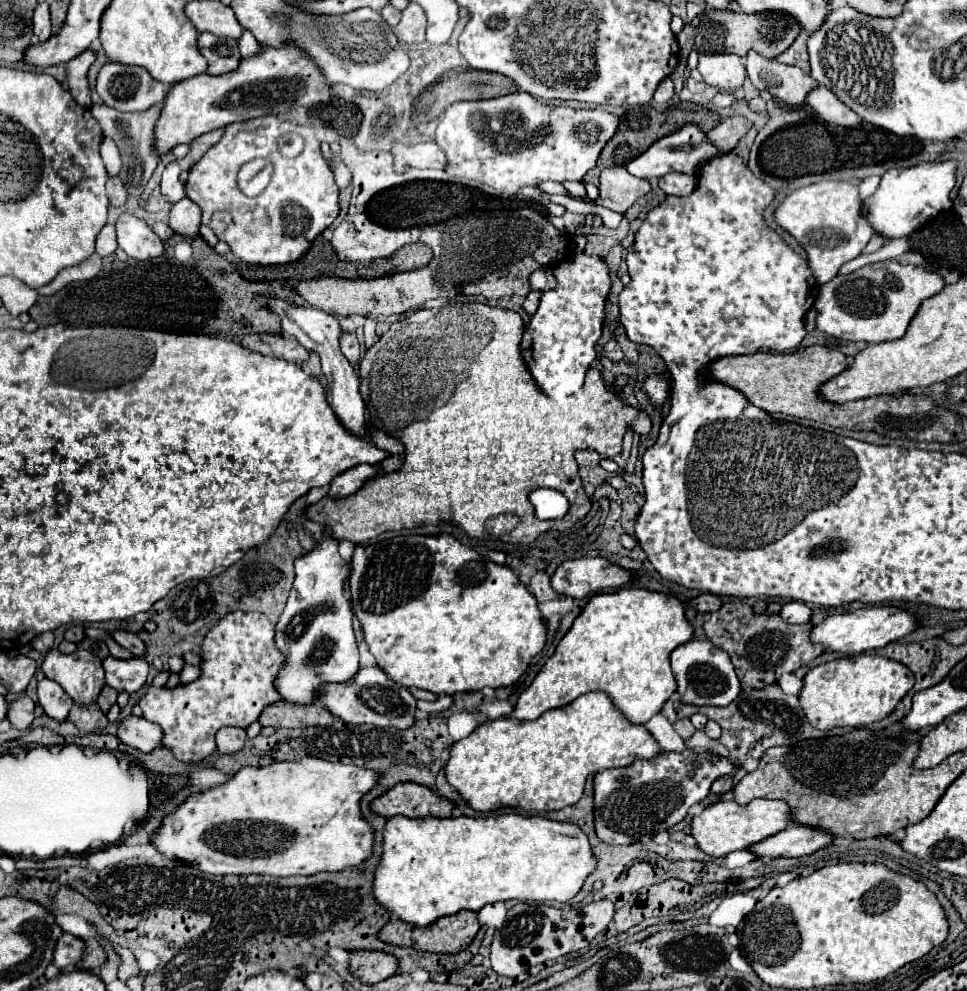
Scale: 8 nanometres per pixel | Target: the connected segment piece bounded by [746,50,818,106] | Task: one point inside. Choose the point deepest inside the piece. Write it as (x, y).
(789, 84)

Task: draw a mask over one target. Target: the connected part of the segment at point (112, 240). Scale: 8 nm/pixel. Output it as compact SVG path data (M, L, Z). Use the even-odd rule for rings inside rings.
M106 224L106 226L100 230L98 238L96 238L96 252L98 252L102 258L106 258L106 256L114 254L116 246L118 246L118 244L116 244L116 228L114 228L112 224Z

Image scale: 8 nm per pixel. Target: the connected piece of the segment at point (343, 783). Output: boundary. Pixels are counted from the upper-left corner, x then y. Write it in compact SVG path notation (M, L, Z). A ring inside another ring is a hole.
M304 758L300 762L274 762L270 766L246 766L242 768L238 774L234 774L226 784L210 788L202 794L190 796L184 804L178 806L178 810L174 814L168 814L162 822L162 826L158 828L158 832L152 836L152 844L168 858L176 858L182 862L188 862L208 874L214 876L222 876L222 874L268 874L268 876L310 876L310 874L318 874L318 872L342 872L344 868L354 868L360 866L364 860L368 860L372 856L372 846L374 846L374 828L370 822L366 822L362 818L362 808L360 808L360 800L364 798L364 794L368 794L378 780L382 778L382 774L374 772L374 770L366 770L366 768L358 768L354 764L334 764L322 758Z

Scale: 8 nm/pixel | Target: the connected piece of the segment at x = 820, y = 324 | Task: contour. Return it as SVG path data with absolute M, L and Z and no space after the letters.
M894 260L862 266L852 274L838 274L834 280L820 286L814 302L816 328L850 342L886 342L898 340L906 334L920 304L944 288L944 278L924 266L900 264Z

